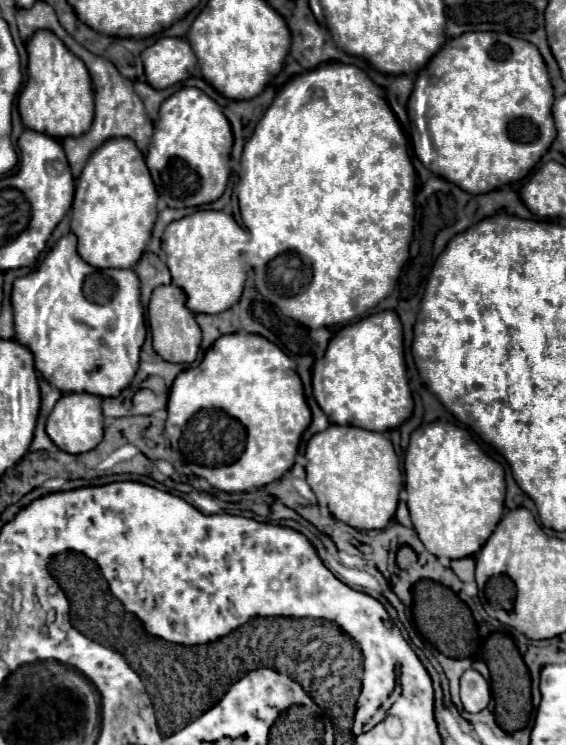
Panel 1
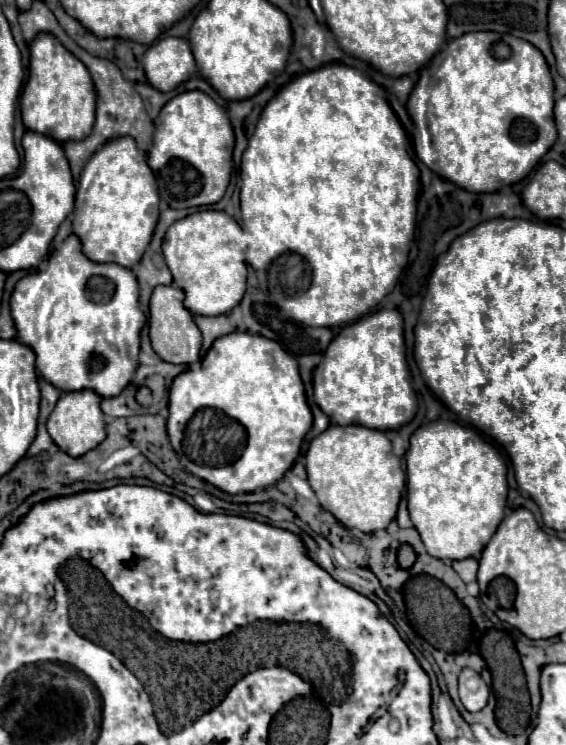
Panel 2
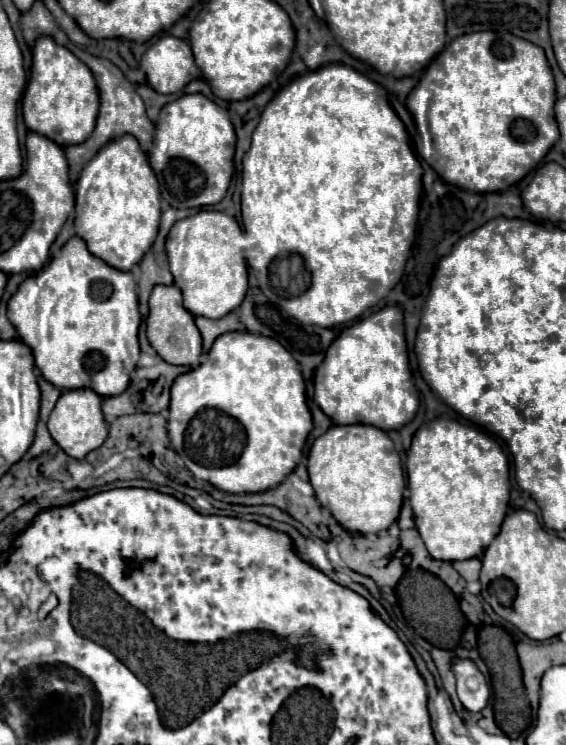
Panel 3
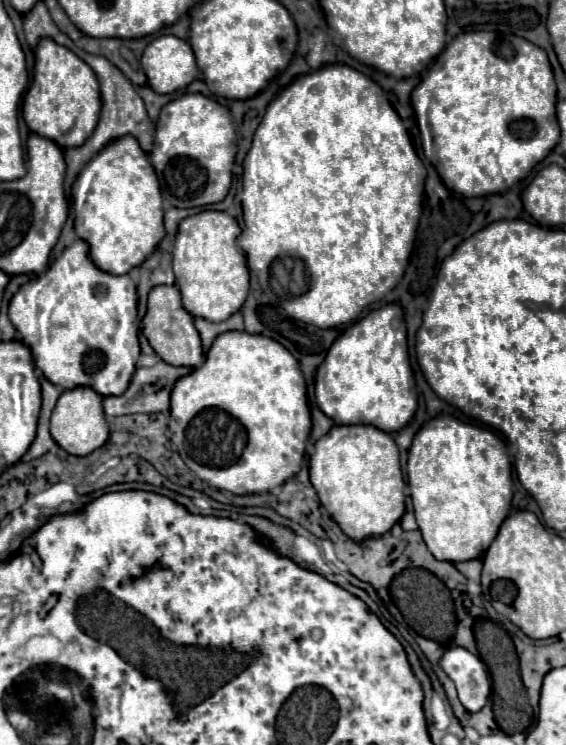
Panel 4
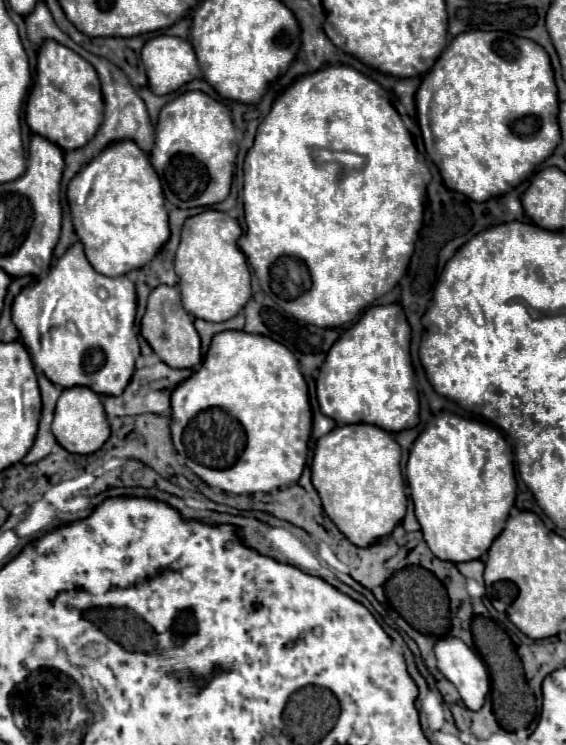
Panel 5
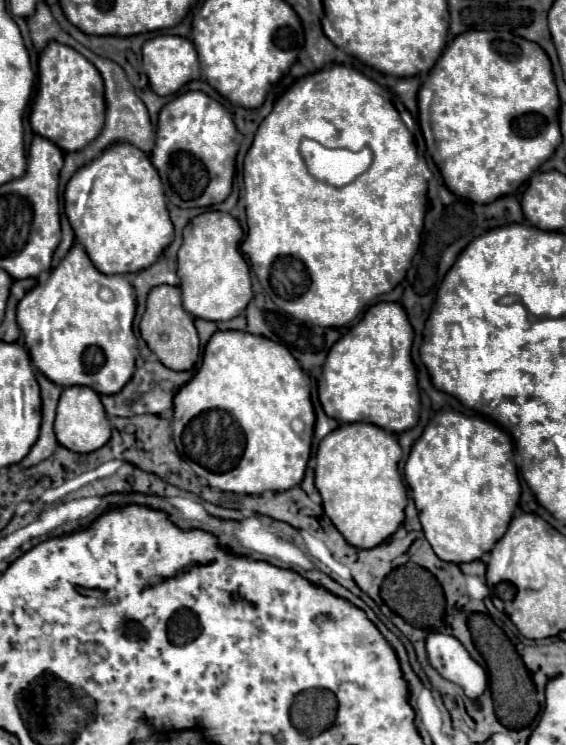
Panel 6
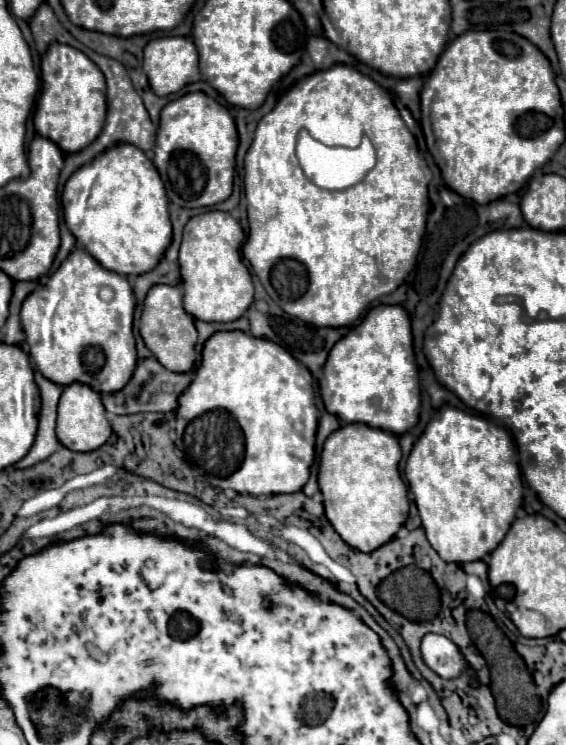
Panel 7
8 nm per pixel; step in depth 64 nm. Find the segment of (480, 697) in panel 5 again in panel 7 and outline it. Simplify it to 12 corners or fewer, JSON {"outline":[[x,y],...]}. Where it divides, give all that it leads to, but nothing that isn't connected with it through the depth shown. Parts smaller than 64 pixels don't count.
{"outline":[[440,634],[422,638],[422,658],[438,676],[474,676],[458,646]]}

